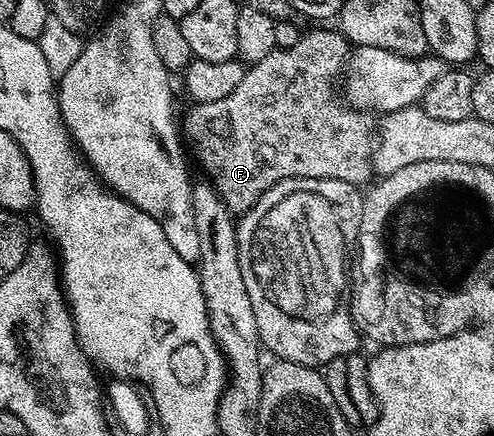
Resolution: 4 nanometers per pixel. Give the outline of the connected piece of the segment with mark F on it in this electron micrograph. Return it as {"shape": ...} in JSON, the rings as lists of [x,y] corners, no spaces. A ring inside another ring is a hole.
{"shape":[[[316,28],[320,29],[301,32],[292,47],[274,48],[264,59],[253,64],[245,72],[242,83],[238,83],[238,87],[234,87],[226,99],[193,104],[188,118],[185,121],[183,118],[183,136],[192,140],[192,149],[208,176],[205,178],[219,191],[220,198],[234,215],[254,207],[260,196],[282,179],[342,179],[357,187],[367,186],[373,180],[374,125],[368,122],[367,112],[345,103],[336,94],[336,80],[339,77],[341,80],[345,72],[350,42],[335,28]]]}

